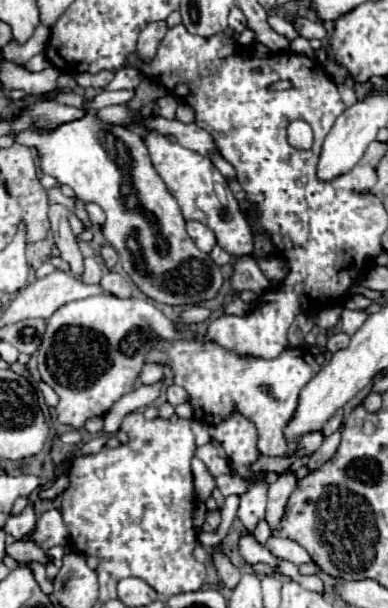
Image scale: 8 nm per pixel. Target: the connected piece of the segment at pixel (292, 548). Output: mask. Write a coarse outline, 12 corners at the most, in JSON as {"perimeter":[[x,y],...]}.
{"perimeter":[[275,536],[265,546],[295,566],[313,562],[303,546]]}

